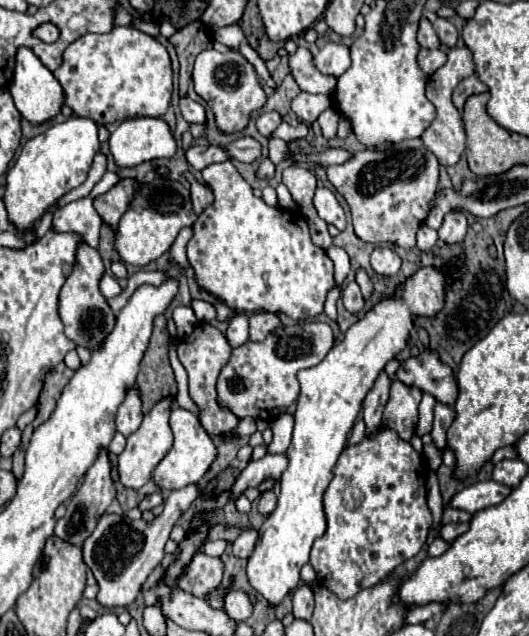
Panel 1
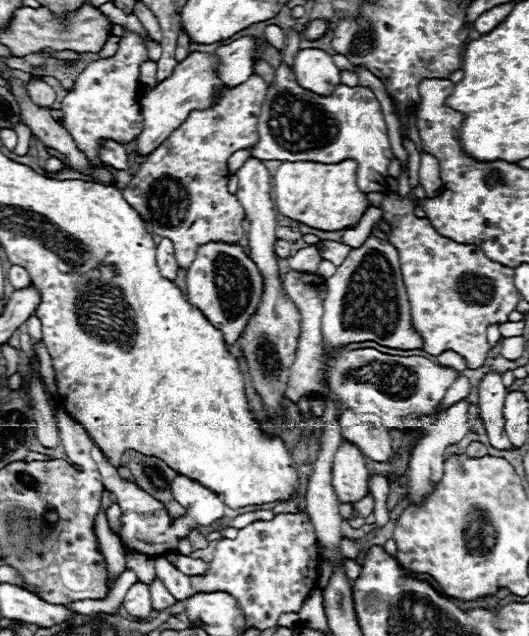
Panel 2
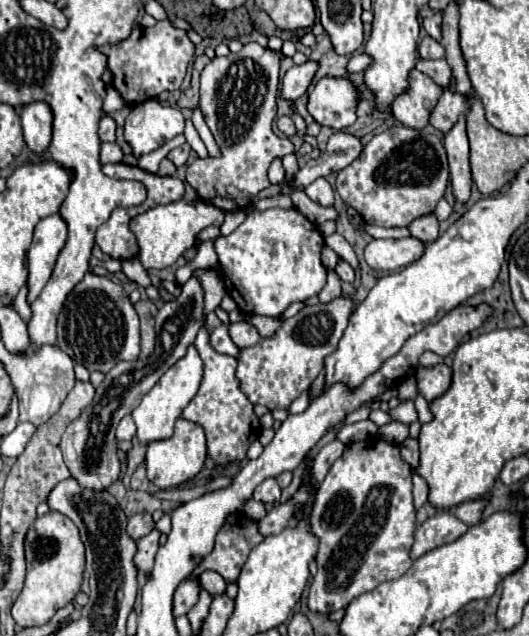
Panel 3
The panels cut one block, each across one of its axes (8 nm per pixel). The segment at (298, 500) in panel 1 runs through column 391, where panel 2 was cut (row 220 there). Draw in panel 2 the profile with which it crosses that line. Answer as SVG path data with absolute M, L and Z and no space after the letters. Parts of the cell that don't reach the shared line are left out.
M342 160L338 164L284 162L272 180L278 212L318 230L354 228L370 206L368 196L356 186L356 170L356 160Z

